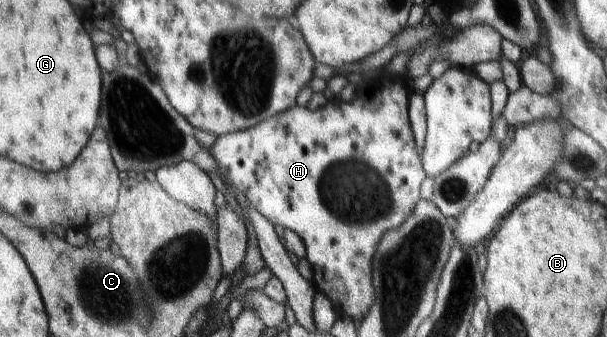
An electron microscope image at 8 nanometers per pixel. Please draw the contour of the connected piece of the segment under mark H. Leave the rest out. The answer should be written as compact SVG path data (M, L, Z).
M381 74L376 78L369 78L364 82L356 85L355 96L350 102L339 101L327 102L326 105L311 111L305 106L295 106L279 115L272 115L261 123L236 131L227 135L217 136L215 143L207 149L209 155L213 157L213 163L221 175L222 181L229 181L233 187L249 199L249 203L273 225L281 225L284 229L291 229L293 233L297 233L301 237L301 241L306 247L306 259L312 267L312 284L317 291L325 294L335 307L339 307L345 316L349 316L352 320L361 321L367 315L369 307L373 305L375 290L373 289L373 279L371 279L371 271L373 271L373 257L377 251L377 246L382 236L387 231L397 229L397 227L405 223L405 219L409 219L409 215L413 215L417 203L421 201L420 187L426 179L426 173L423 169L422 161L415 151L415 140L411 131L411 124L408 115L409 96L412 92L410 84L405 76Z

